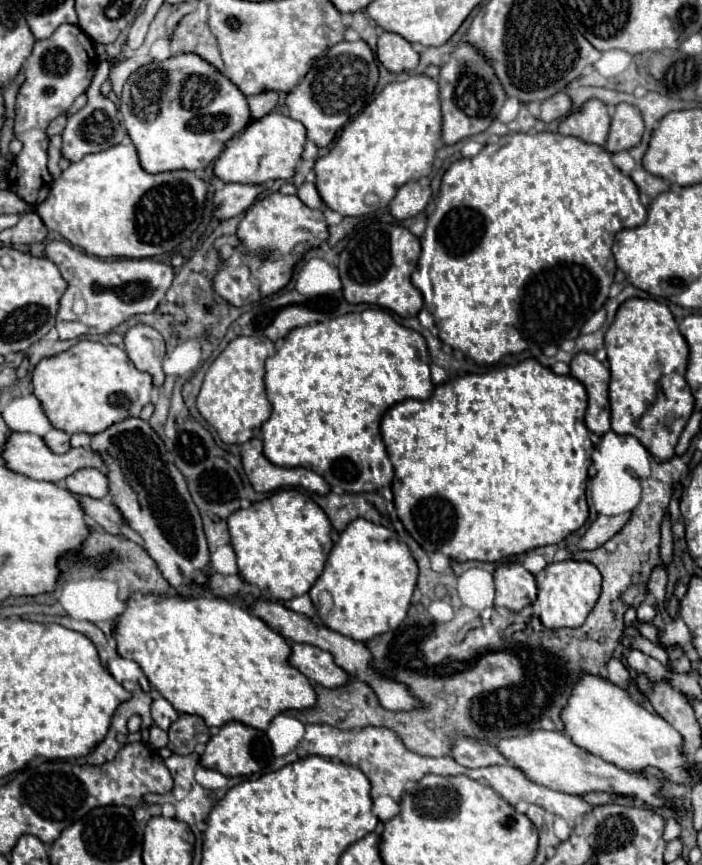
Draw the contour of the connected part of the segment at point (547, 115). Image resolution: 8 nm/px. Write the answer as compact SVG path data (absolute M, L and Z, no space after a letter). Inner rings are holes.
M560 91L560 93L556 93L554 97L546 99L546 101L540 105L540 109L542 109L540 119L542 119L544 123L550 123L550 121L554 121L554 119L566 117L566 115L572 111L572 99L568 97L568 93Z

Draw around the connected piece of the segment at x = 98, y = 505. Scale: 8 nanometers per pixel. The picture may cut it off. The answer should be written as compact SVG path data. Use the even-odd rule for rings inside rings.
M78 497L82 511L94 521L98 523L102 529L106 529L112 535L120 533L118 523L126 525L120 511L108 501L108 499L92 499L92 497Z

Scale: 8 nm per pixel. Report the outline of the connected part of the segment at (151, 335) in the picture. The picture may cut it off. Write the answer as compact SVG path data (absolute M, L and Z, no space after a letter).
M136 323L124 333L124 349L140 371L146 371L154 377L156 387L164 383L166 377L162 362L166 355L166 344L156 329L144 323Z

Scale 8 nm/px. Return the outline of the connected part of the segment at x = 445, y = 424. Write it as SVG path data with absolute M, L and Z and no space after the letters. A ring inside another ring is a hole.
M526 359L514 367L500 367L500 369L482 373L482 375L454 377L448 383L438 385L436 393L426 401L404 399L402 403L388 409L384 419L380 420L380 434L384 439L386 451L390 455L390 461L394 465L394 481L387 487L391 487L394 493L394 505L406 531L416 539L416 543L426 553L440 551L458 563L468 561L468 559L496 563L504 557L514 557L518 553L526 553L536 547L560 543L564 537L578 531L588 519L586 481L588 481L588 467L592 463L590 461L592 441L590 441L590 431L584 423L586 399L588 399L586 389L578 379L570 375L566 377L556 375L552 373L552 369L540 365L536 359Z

